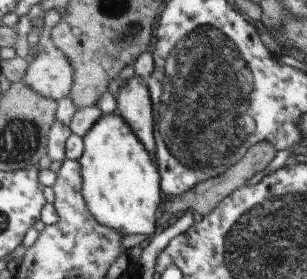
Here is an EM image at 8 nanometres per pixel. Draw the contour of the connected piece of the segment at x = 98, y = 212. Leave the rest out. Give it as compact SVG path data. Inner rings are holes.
M117 111L105 115L89 130L84 137L84 154L80 159L83 185L82 194L88 205L89 213L99 224L111 228L114 232L123 235L145 236L153 234L157 230L157 212L163 202L161 189L161 176L157 162L139 141L129 124L118 114Z

